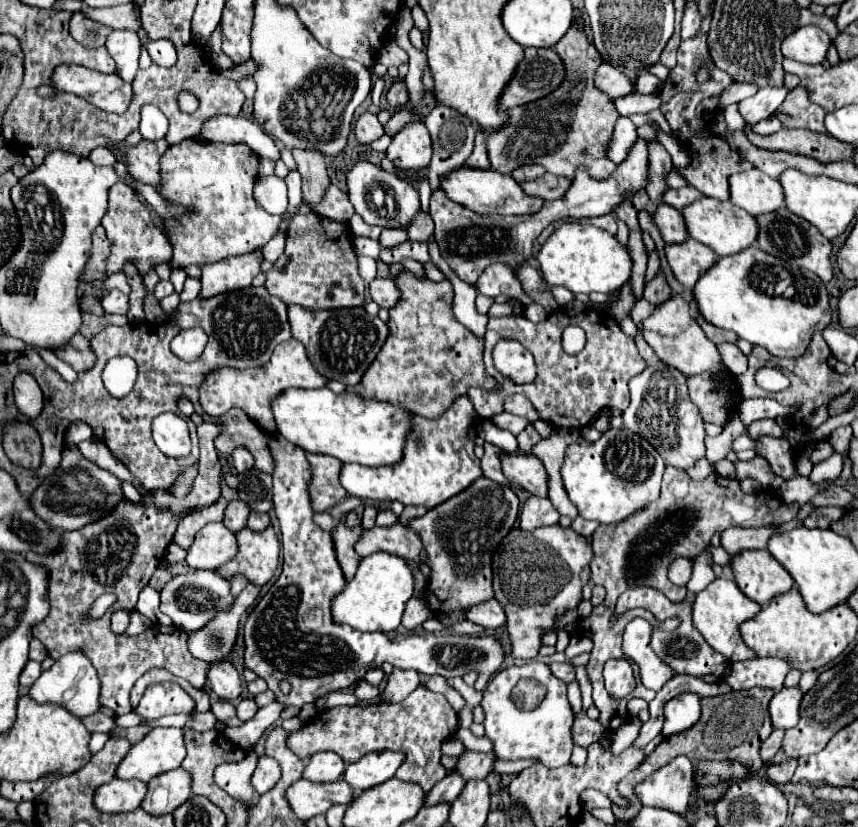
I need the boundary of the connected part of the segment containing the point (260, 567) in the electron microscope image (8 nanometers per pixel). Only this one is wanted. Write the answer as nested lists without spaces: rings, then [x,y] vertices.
[[[272,525],[262,533],[242,529],[236,537],[238,537],[238,553],[232,561],[216,569],[218,575],[226,577],[228,581],[234,575],[244,575],[248,583],[260,587],[266,585],[278,567],[278,553],[280,553],[280,543]]]

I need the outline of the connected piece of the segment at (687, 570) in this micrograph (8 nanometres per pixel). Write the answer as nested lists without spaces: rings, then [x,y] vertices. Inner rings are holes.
[[[676,559],[670,565],[668,577],[674,585],[686,585],[690,581],[690,575],[692,575],[692,561],[690,559]]]

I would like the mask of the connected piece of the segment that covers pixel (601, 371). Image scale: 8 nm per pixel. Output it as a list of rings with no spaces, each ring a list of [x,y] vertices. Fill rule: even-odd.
[[[562,307],[554,313],[550,313],[546,319],[532,323],[526,317],[490,317],[484,337],[483,360],[486,372],[494,377],[500,384],[499,391],[484,391],[484,389],[470,389],[468,397],[474,403],[474,409],[480,419],[492,419],[494,415],[504,411],[506,397],[514,393],[526,395],[534,409],[538,411],[538,417],[552,427],[568,427],[568,429],[582,429],[586,427],[600,411],[604,409],[620,409],[624,411],[630,405],[630,393],[628,393],[628,381],[642,373],[646,369],[646,363],[638,355],[636,343],[626,337],[616,323],[614,317],[610,317],[604,311],[586,309],[576,315],[568,315]],[[568,325],[576,325],[584,329],[586,333],[586,345],[580,353],[568,355],[562,349],[562,331]],[[500,339],[512,339],[524,345],[534,355],[536,361],[536,383],[534,385],[518,385],[514,381],[503,376],[494,367],[492,352]]]

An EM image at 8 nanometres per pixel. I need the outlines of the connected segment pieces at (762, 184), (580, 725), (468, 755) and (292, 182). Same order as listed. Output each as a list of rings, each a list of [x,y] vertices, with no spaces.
[[[758,169],[730,177],[730,201],[754,217],[784,209],[782,185]]]
[[[576,715],[574,727],[571,728],[571,734],[574,735],[574,743],[578,743],[580,747],[588,747],[590,743],[598,741],[602,737],[602,733],[606,733],[606,729],[602,729],[600,721],[592,721],[586,715]]]
[[[466,751],[464,755],[460,755],[460,765],[454,771],[460,773],[466,781],[486,779],[488,773],[494,771],[496,761],[498,761],[498,757],[494,757],[494,751],[488,751],[488,753]]]
[[[292,171],[292,173],[286,177],[286,185],[288,185],[290,205],[288,205],[288,211],[282,215],[282,219],[292,217],[292,215],[300,209],[300,205],[304,203],[304,201],[302,201],[302,181],[300,181],[300,173],[298,173],[298,171]]]

